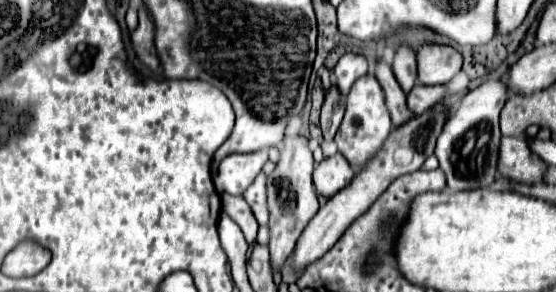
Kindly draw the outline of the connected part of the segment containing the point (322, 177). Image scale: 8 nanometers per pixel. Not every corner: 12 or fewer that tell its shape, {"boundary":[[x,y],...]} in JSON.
{"boundary":[[344,155],[324,159],[314,169],[314,187],[332,197],[354,179]]}

